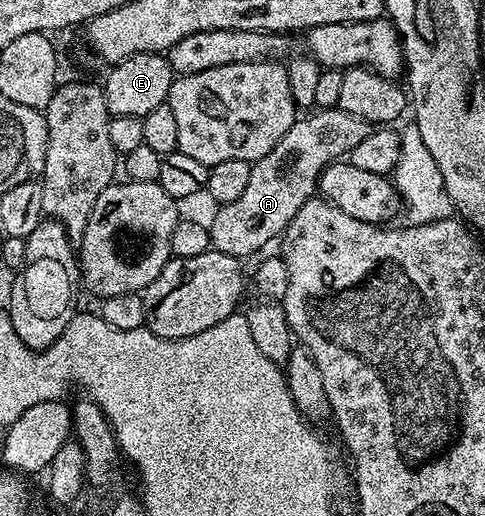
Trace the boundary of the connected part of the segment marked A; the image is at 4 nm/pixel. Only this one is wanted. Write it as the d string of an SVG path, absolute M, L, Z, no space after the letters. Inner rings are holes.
M316 109L308 114L312 113L313 115L308 115L305 119L304 116L297 118L290 125L290 129L286 129L282 141L278 141L278 145L274 145L270 153L252 163L246 193L242 193L238 201L230 201L215 208L216 216L208 227L215 250L226 253L229 257L245 257L244 255L252 255L255 251L262 250L271 239L279 240L288 230L298 209L302 209L302 205L306 205L306 201L317 194L320 174L328 168L328 164L351 156L354 145L358 145L358 141L363 141L365 137L370 137L374 130L374 124L362 117L354 117L354 113L339 109Z

